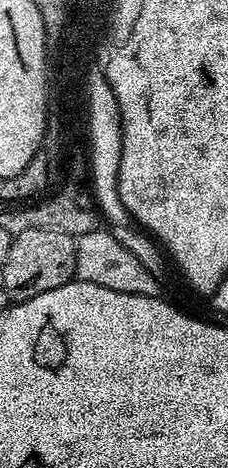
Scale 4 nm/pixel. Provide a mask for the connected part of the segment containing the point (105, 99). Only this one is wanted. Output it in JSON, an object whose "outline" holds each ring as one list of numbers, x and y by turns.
{"outline":[[99,71,90,77,91,81,91,116,94,133,94,154,88,157,90,164,90,185,94,188,94,201,97,212,111,221,111,226,129,226,132,218,124,207,118,190,118,172,120,171,120,155,122,154,122,120,120,107,116,103,116,95,108,83,105,72]]}

